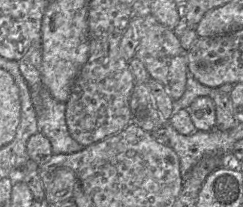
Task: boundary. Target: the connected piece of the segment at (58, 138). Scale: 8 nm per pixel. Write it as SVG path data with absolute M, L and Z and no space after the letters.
M46 88L42 89L42 100L42 113L37 117L38 133L50 141L53 155L73 154L85 148L69 133L65 116L66 103L54 99Z

